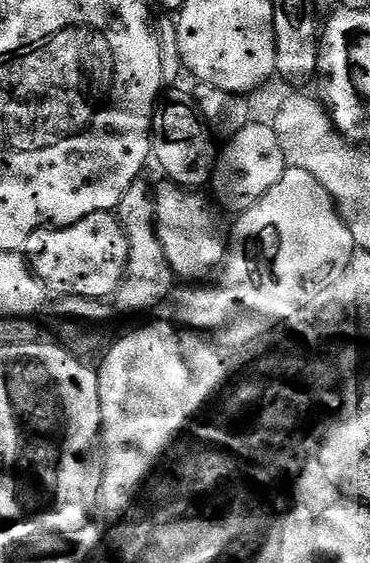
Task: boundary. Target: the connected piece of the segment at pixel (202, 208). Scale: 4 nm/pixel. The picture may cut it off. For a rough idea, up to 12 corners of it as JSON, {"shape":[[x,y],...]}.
{"shape":[[154,189],[157,238],[176,277],[222,269],[229,236],[203,194]]}

